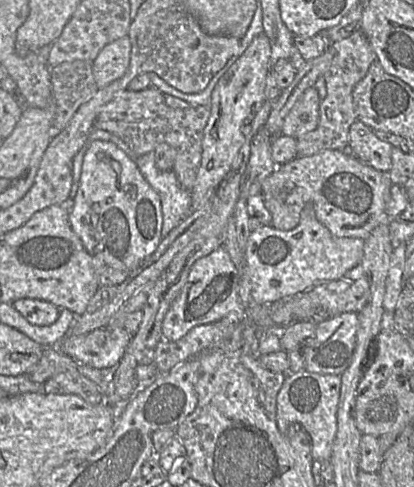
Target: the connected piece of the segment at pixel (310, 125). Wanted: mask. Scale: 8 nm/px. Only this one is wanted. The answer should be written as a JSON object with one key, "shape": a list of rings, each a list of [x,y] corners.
{"shape":[[[308,88],[286,116],[281,135],[298,138],[315,130],[320,118],[320,103],[317,90]]]}

